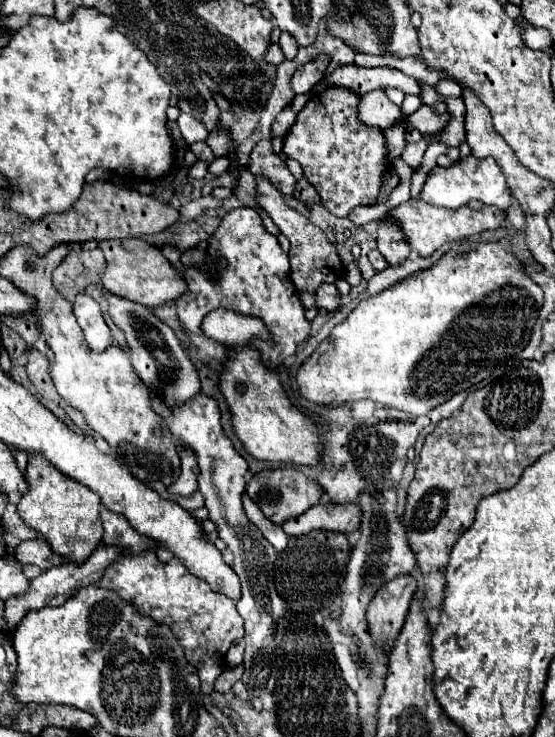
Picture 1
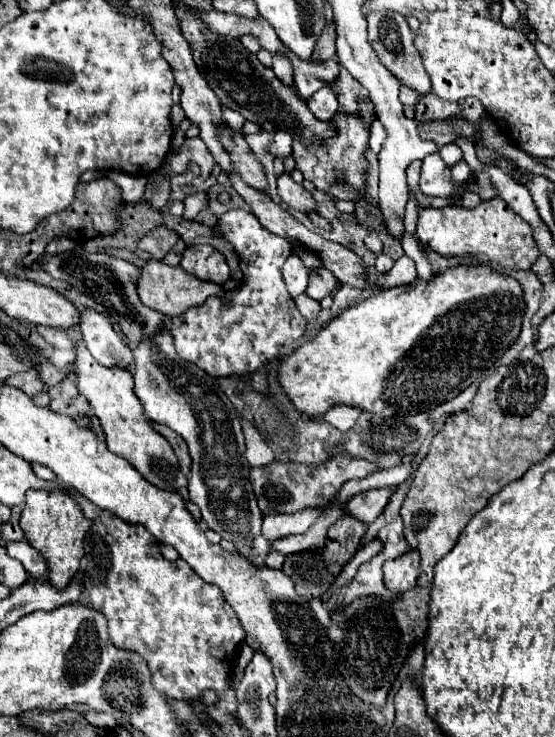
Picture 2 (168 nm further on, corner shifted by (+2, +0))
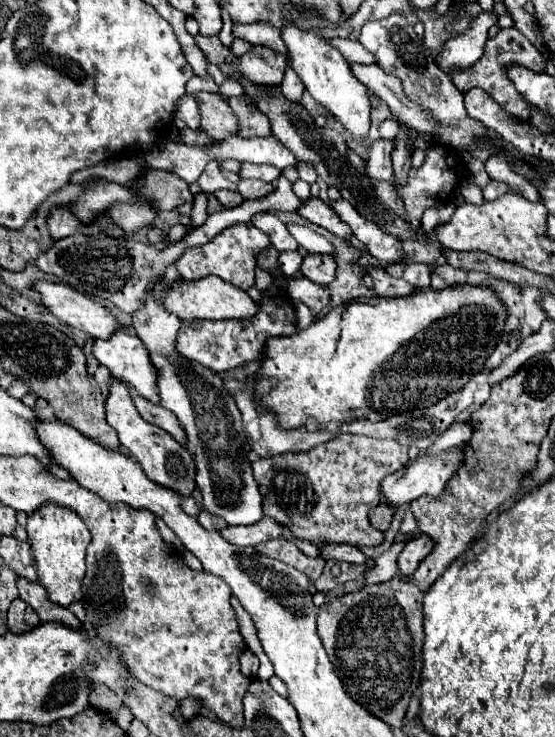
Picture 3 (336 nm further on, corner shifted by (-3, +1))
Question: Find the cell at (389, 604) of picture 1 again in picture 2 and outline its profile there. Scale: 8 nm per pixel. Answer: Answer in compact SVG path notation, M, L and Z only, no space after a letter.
M412 550L406 552L402 558L384 564L384 584L390 590L392 598L398 598L404 592L416 588L418 576L420 576L420 558Z

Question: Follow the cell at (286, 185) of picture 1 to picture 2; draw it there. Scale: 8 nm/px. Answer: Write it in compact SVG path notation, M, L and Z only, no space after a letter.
M288 172L278 176L278 194L288 206L292 206L292 208L296 208L296 210L300 210L304 214L314 210L312 194L306 192L302 188L302 184L296 184Z

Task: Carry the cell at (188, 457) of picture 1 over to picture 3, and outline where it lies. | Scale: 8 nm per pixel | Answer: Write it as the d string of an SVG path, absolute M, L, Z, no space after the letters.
M129 385L129 393L131 393L131 399L133 399L137 411L141 413L141 417L143 417L147 423L165 429L165 431L171 433L181 445L187 443L185 431L181 429L181 425L179 425L179 421L177 421L177 417L175 417L173 411L169 411L169 409L165 409L165 407L161 407L161 405L151 405L151 401L147 401L147 399L141 397L139 393L135 393L135 387L131 387L131 385Z

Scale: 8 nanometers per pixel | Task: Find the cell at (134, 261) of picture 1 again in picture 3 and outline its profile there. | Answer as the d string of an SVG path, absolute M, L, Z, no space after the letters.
M203 277L199 281L177 281L167 293L163 293L163 283L155 287L157 299L165 305L167 311L175 313L181 321L195 319L249 319L259 311L259 303L253 301L243 289L219 281L219 277Z

